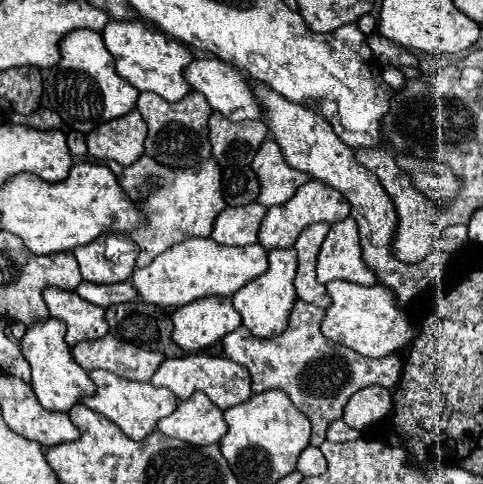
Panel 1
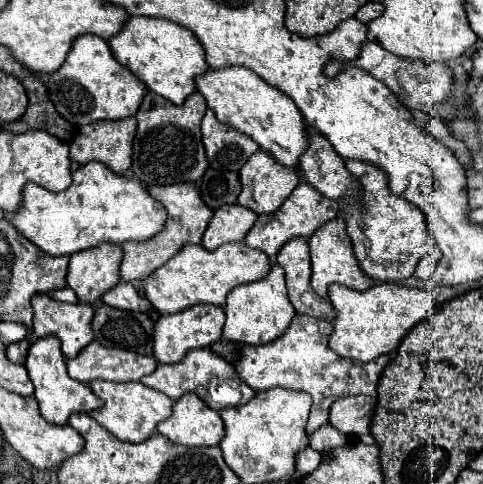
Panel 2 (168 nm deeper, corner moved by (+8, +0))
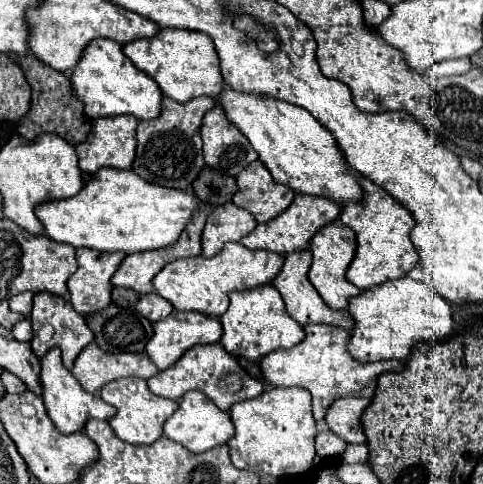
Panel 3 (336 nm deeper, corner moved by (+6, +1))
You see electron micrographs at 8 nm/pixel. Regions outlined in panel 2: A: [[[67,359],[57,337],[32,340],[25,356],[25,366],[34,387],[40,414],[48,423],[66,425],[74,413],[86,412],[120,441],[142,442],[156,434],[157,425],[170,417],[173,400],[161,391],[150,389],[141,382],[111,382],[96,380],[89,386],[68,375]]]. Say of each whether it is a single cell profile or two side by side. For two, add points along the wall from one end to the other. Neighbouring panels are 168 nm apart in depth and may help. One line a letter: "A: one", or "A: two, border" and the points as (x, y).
A: two, border (89, 386), (103, 402), (99, 409), (95, 409), (91, 413)

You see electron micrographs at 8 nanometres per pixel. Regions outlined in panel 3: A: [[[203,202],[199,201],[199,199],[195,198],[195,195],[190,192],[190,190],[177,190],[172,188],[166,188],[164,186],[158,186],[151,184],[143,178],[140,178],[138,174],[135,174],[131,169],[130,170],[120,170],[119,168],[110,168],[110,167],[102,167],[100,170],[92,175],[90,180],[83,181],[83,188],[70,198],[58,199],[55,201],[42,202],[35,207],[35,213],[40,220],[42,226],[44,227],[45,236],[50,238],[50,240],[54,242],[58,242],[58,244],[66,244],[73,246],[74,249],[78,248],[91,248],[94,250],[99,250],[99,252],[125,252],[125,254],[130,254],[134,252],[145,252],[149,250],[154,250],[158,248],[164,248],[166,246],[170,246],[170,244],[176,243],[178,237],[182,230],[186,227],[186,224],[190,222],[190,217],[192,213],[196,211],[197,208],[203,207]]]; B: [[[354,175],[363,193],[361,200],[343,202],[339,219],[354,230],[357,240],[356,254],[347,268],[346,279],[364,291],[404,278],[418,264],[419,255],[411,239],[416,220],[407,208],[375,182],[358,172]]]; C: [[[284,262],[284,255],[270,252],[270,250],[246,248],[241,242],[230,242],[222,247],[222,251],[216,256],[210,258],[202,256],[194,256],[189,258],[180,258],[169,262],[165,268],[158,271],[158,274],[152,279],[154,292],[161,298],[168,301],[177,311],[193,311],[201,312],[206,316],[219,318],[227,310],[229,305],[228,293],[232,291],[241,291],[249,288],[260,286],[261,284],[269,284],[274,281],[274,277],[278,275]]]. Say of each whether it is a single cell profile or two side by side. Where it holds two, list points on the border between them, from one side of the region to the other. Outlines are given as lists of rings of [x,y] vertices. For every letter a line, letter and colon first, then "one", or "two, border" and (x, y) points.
A: one
B: one
C: one

